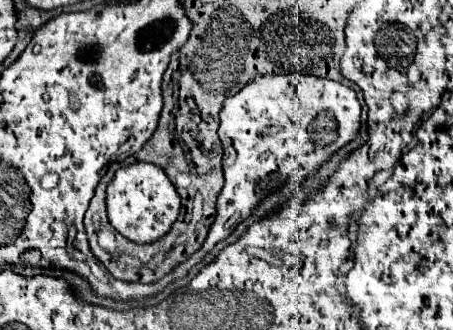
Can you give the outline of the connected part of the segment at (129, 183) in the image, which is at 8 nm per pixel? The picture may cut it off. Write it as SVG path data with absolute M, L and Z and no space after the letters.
M134 163L130 167L120 167L106 187L106 211L110 225L126 239L150 243L170 231L180 211L180 195L164 169L150 163Z

